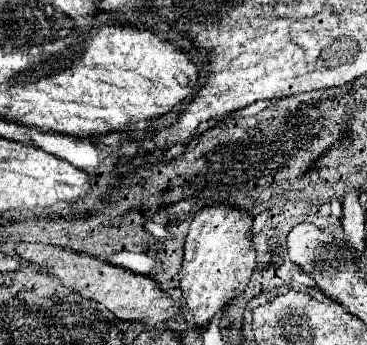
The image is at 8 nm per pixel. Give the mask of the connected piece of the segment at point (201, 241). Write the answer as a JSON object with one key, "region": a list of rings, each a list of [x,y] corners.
{"region":[[[229,204],[205,206],[195,214],[185,238],[185,256],[179,270],[185,306],[195,318],[195,328],[207,328],[211,320],[231,304],[231,300],[245,292],[257,264],[251,226],[253,216],[247,210]]]}

